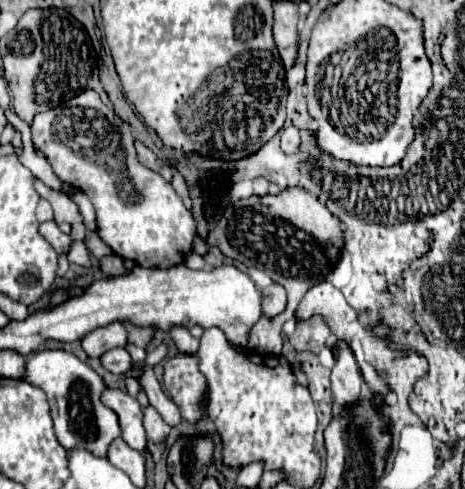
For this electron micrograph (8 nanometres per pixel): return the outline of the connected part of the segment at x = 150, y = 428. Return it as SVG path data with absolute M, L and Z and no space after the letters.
M152 406L144 408L144 428L146 428L148 440L154 444L162 444L170 434L170 426L162 420L162 416L158 416L158 412L154 412Z

